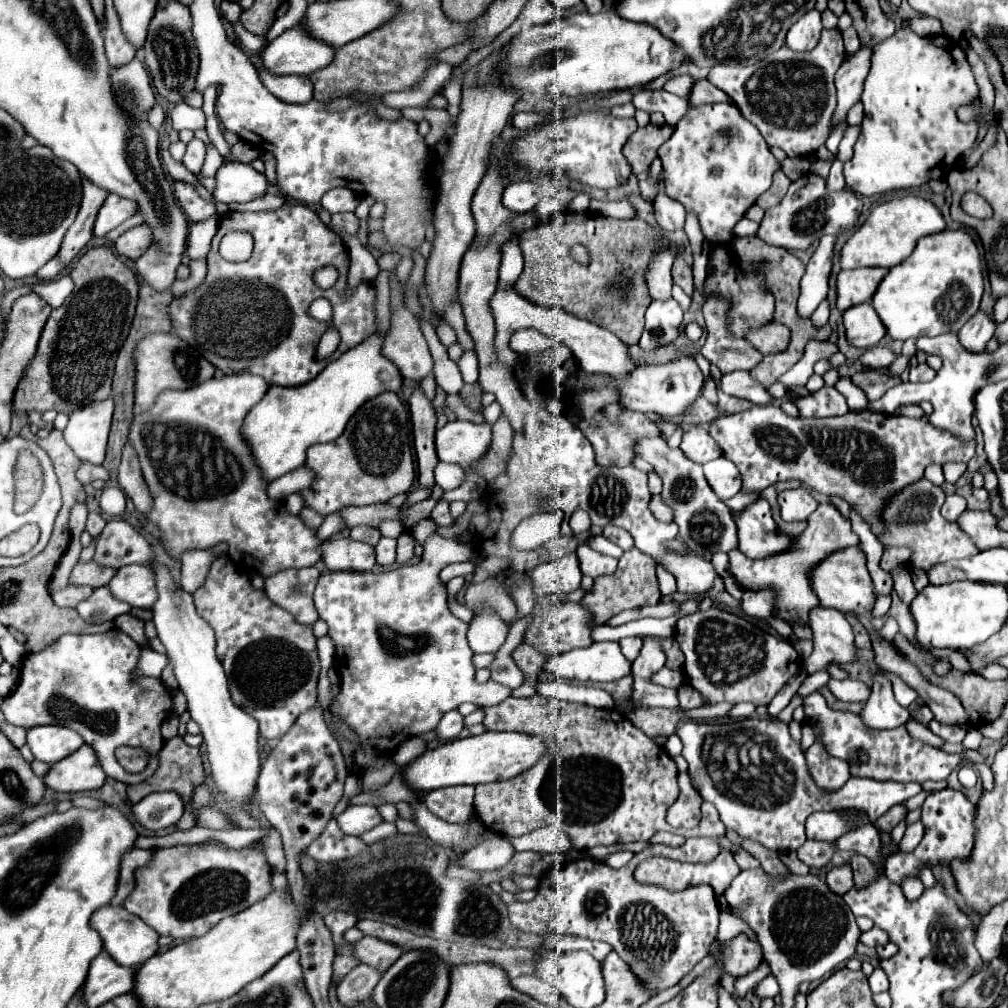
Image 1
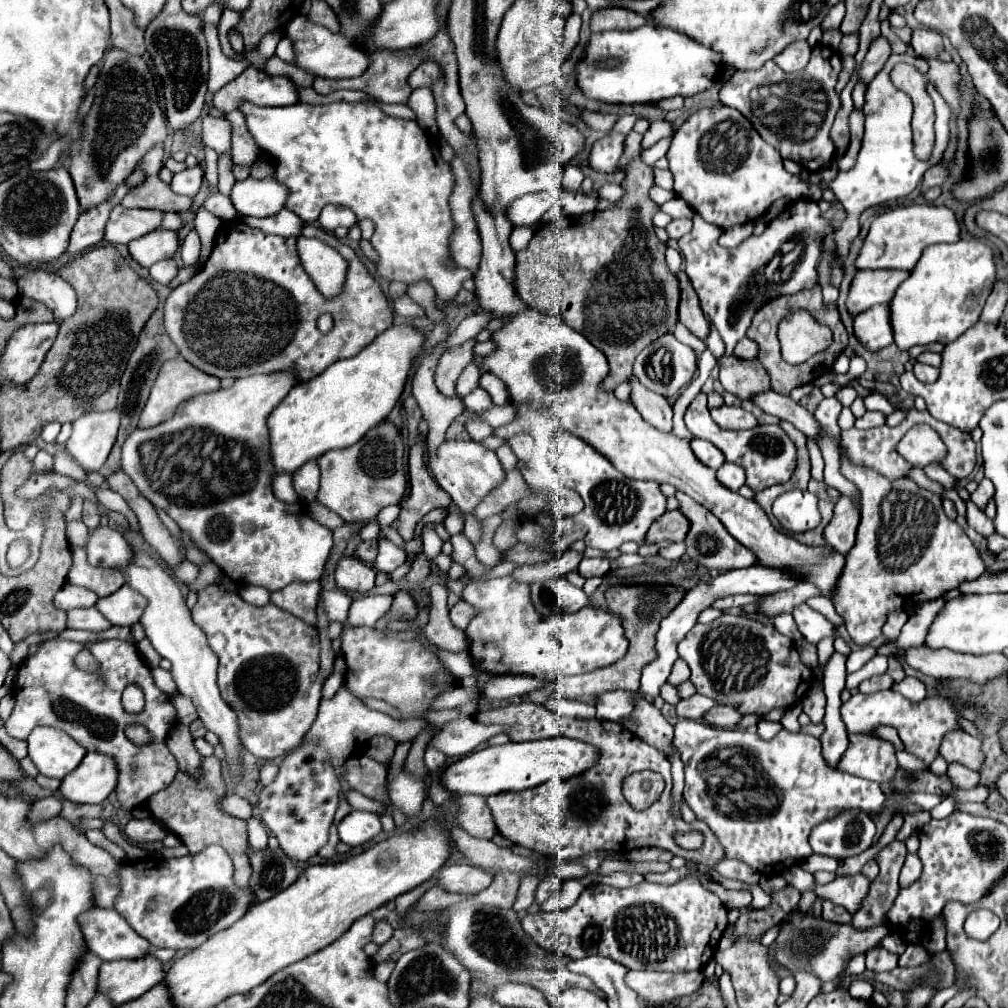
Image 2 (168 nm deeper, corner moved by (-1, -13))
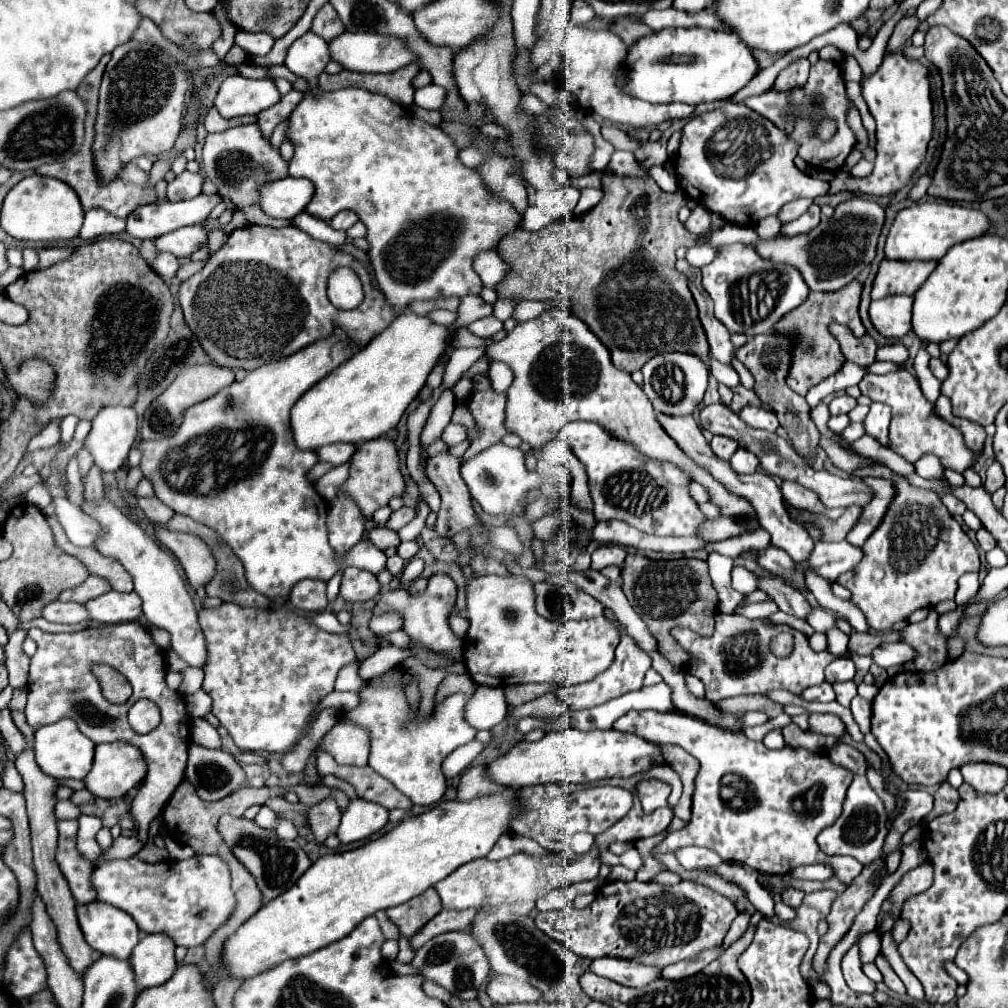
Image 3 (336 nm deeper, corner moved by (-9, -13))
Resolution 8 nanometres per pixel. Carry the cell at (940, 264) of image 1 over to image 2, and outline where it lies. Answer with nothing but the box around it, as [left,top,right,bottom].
[890,239,996,349]

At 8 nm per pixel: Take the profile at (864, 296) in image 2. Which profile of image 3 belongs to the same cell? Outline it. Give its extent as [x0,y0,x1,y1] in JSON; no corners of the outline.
[872,261,934,299]

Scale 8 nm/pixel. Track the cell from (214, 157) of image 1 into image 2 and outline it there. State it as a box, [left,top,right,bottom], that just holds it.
[194,207,220,263]

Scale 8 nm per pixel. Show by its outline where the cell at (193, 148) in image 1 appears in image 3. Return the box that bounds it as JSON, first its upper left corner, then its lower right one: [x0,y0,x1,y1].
[166,171,204,201]

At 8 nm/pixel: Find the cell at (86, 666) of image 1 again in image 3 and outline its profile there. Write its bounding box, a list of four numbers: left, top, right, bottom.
[26,623,190,841]

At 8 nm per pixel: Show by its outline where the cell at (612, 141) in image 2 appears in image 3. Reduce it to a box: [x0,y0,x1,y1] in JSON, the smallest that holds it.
[608,151,648,177]

